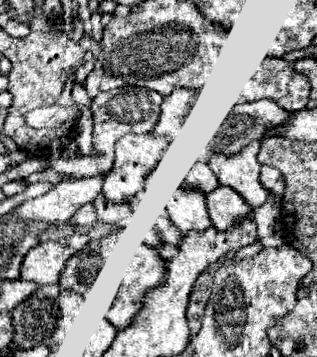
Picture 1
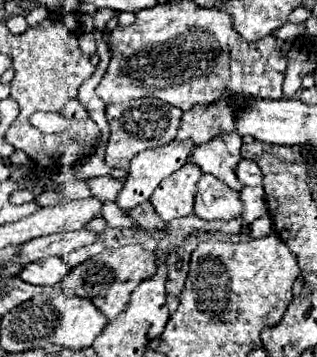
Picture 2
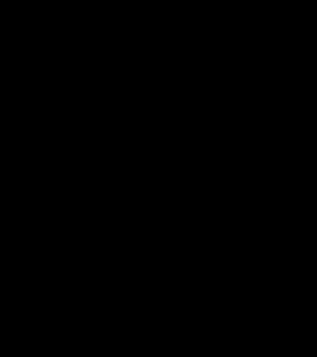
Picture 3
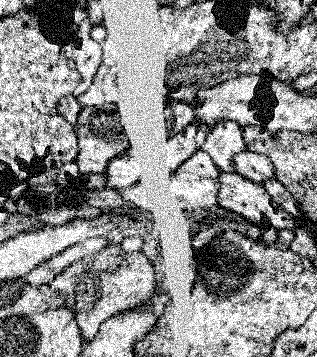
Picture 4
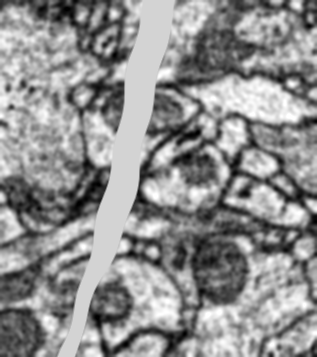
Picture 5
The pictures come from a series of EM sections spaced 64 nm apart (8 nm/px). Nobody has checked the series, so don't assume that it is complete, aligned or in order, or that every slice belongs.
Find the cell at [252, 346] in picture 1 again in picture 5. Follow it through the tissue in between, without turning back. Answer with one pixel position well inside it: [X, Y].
[246, 301]

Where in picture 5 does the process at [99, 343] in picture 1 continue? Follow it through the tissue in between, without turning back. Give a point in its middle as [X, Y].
[13, 341]

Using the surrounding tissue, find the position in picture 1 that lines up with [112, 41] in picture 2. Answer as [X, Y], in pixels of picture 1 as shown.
[108, 33]

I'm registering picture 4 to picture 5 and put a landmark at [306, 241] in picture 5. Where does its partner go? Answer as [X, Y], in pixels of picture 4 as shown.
[303, 245]

